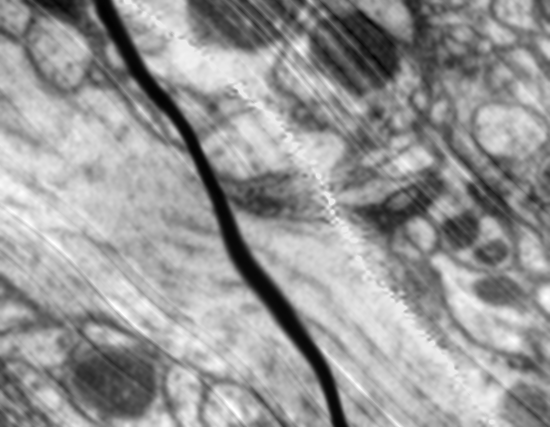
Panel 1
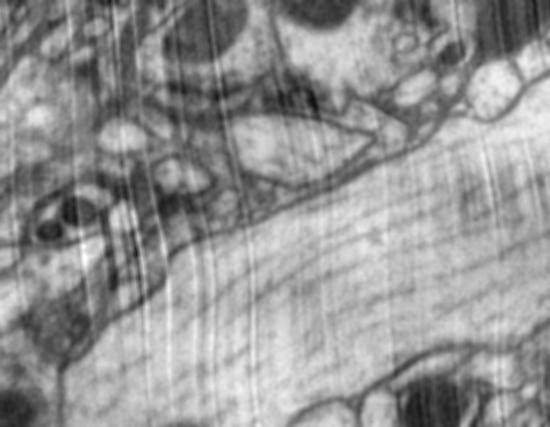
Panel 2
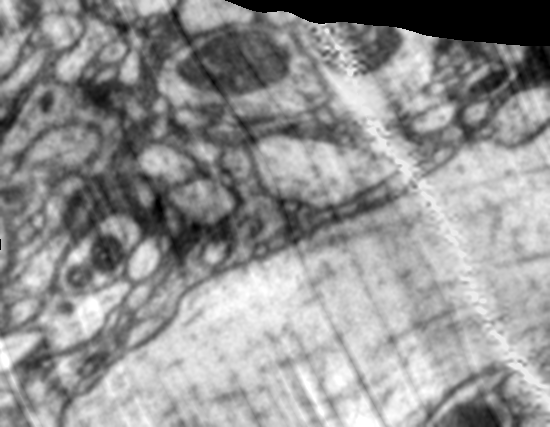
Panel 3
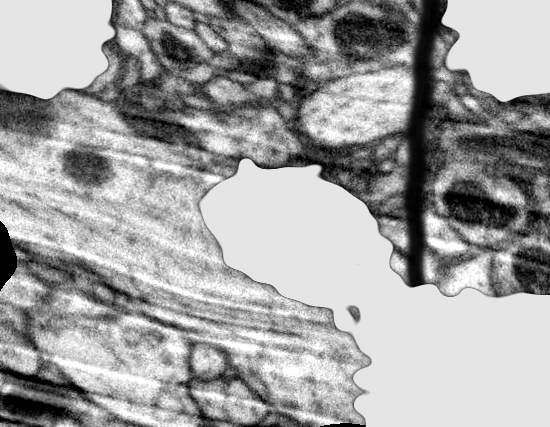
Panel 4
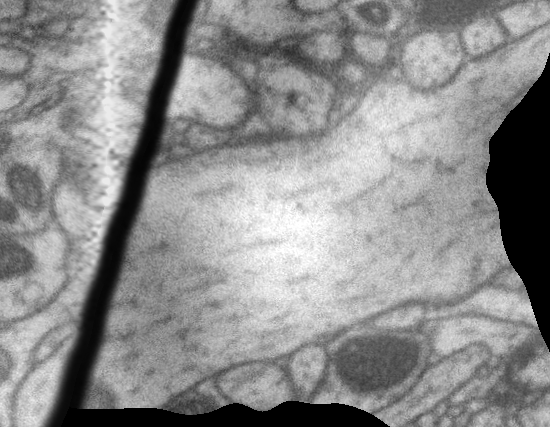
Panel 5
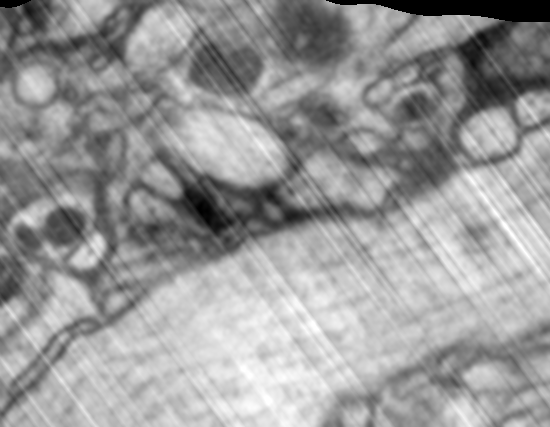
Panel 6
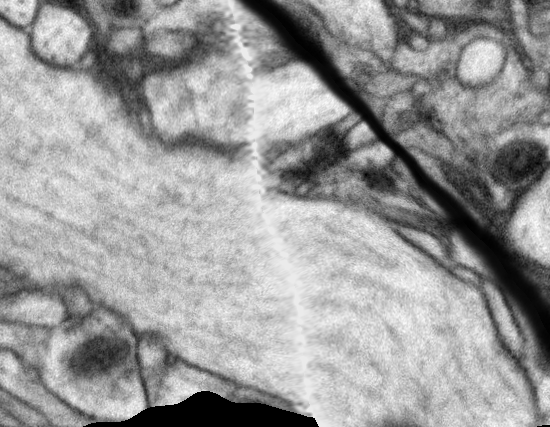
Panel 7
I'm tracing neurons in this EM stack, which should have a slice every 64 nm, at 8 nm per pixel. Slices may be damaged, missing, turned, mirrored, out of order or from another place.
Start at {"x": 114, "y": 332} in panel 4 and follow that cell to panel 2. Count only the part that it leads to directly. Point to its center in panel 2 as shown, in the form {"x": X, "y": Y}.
{"x": 431, "y": 415}

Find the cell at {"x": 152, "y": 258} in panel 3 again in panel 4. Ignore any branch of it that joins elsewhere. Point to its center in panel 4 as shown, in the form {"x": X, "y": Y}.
{"x": 431, "y": 230}

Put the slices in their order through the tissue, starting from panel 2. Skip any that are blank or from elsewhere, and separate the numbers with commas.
2, 3, 1, 5, 7, 6, 4

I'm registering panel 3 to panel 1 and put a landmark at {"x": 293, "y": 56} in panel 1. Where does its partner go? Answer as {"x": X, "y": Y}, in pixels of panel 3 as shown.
{"x": 309, "y": 83}

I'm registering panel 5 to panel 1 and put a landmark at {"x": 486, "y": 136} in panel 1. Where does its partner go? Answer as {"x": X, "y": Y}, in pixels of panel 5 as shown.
{"x": 14, "y": 98}

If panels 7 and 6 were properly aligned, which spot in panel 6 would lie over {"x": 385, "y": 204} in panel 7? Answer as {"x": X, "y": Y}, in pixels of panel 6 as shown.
{"x": 141, "y": 262}

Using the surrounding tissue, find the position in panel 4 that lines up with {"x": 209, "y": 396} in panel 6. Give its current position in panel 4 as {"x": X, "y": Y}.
{"x": 347, "y": 362}

